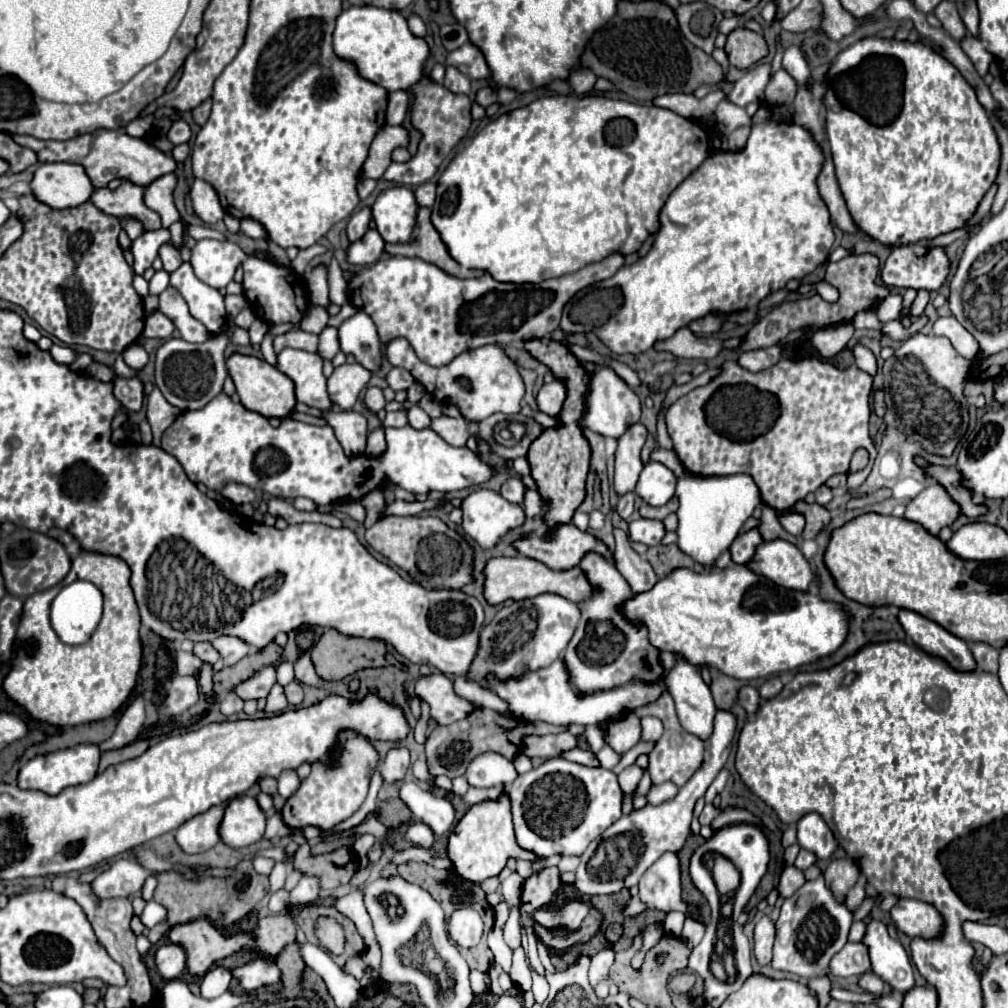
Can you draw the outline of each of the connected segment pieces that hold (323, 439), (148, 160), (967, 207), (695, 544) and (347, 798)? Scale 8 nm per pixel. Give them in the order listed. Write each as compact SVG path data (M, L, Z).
M221 392L221 396L213 398L205 408L197 412L181 412L175 418L175 422L163 432L161 448L179 460L179 464L183 466L191 482L201 482L209 490L219 492L227 482L239 482L249 488L259 488L275 498L305 496L319 506L339 504L343 500L357 502L365 494L373 492L375 488L385 486L387 482L393 482L395 486L411 494L429 494L433 490L453 492L453 490L477 486L481 482L487 482L495 474L493 468L487 466L469 448L455 448L447 444L431 428L415 430L413 426L405 424L403 428L385 428L385 434L387 434L387 450L381 456L369 458L361 454L361 456L349 458L345 456L331 426L327 424L313 426L313 424L305 424L297 420L283 420L277 428L273 428L265 416L247 410L243 404L233 402L227 394Z
M97 130L91 134L81 134L71 140L39 140L33 136L19 136L15 134L13 140L19 146L27 146L33 152L37 152L39 162L73 162L81 164L91 178L95 188L107 188L107 184L115 178L129 180L137 186L149 186L157 178L175 172L175 160L167 154L163 154L159 148L153 146L149 138L133 138L119 130Z
M867 36L867 38L857 40L851 46L847 46L845 50L841 50L835 56L835 60L831 62L831 66L827 70L827 90L823 96L823 104L827 108L825 132L827 132L829 146L831 146L837 182L839 182L841 194L847 202L847 208L853 216L853 222L857 224L859 230L867 232L871 238L875 238L887 246L915 244L919 240L931 240L939 234L947 234L947 232L961 228L975 214L981 198L985 196L985 192L997 178L1001 148L999 148L999 140L993 130L993 124L989 120L989 114L977 102L975 90L967 84L967 80L961 76L961 72L947 58L943 58L939 52L935 52L933 46L923 44L921 40L907 42L907 40L895 40L895 38Z
M741 474L711 478L681 476L677 478L675 496L679 500L677 546L681 552L699 562L705 568L705 572L715 570L715 560L731 546L745 520L753 514L755 506L761 504L761 496L753 480Z
M343 730L337 734L337 748L329 756L329 760L331 766L325 766L321 760L313 762L311 774L301 780L299 790L285 802L281 816L289 828L317 826L327 832L337 824L345 822L349 816L353 816L363 804L371 774L377 768L377 750L369 742L365 742L365 738L361 738L357 732Z

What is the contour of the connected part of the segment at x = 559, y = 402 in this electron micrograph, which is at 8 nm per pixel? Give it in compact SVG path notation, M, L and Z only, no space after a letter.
M553 380L551 384L543 384L537 394L537 408L549 416L557 416L565 402L565 384L561 380Z

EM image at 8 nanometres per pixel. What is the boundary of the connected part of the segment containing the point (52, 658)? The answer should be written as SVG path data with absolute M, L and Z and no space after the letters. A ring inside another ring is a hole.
M79 552L71 558L69 574L53 588L35 592L25 600L23 616L17 628L17 650L13 652L13 668L7 674L3 688L9 698L21 704L35 720L55 726L77 726L113 716L129 698L141 668L141 640L139 640L139 608L129 584L131 570L119 556ZM87 580L103 594L103 616L95 632L85 644L69 646L55 634L49 608L57 592L65 584ZM33 642L33 648L27 644Z

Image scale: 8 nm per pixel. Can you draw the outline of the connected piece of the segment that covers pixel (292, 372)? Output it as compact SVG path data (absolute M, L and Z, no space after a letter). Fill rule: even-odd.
M285 348L277 354L277 368L293 380L297 402L319 410L333 406L327 396L327 380L321 370L323 358L319 354Z

